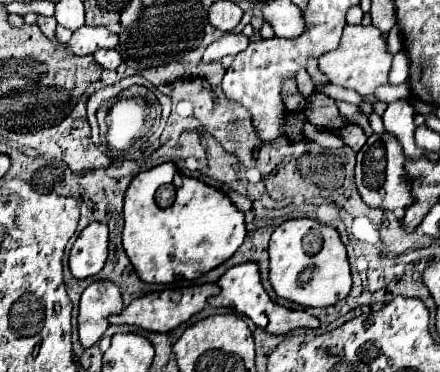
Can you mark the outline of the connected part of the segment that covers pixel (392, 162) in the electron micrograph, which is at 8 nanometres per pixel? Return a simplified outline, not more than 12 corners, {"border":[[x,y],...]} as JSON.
{"border":[[392,133],[358,151],[356,187],[370,207],[414,203]]}

